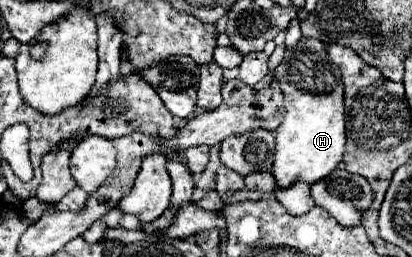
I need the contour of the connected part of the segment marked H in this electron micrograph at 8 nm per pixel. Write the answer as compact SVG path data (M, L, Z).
M302 36L296 46L286 48L284 60L276 68L276 80L280 80L286 114L276 128L272 174L278 186L292 186L296 180L318 182L338 168L345 152L344 84L340 68L330 60L326 44Z

